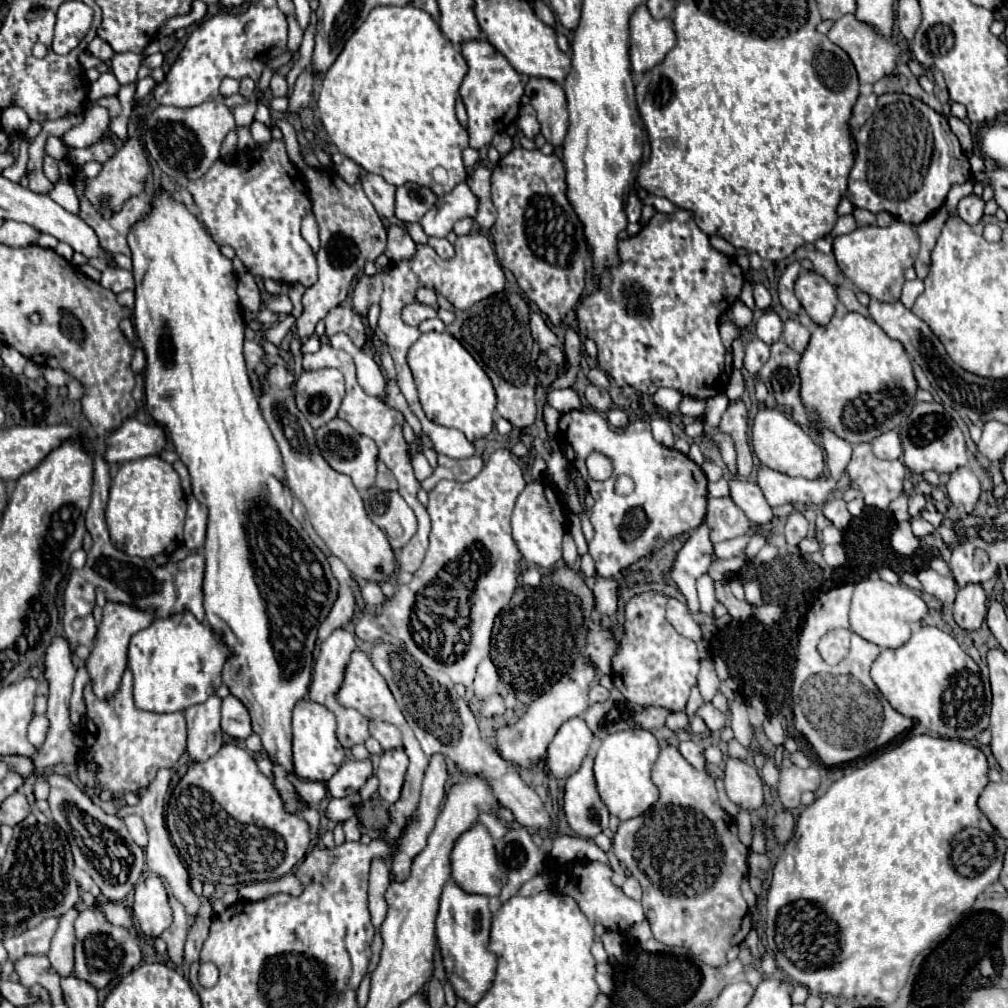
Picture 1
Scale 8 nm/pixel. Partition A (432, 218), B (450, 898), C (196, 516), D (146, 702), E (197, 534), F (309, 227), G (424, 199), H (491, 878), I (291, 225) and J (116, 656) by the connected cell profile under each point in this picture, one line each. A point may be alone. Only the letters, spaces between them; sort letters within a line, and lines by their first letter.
A
B
C E
D
F
G
H
I
J

